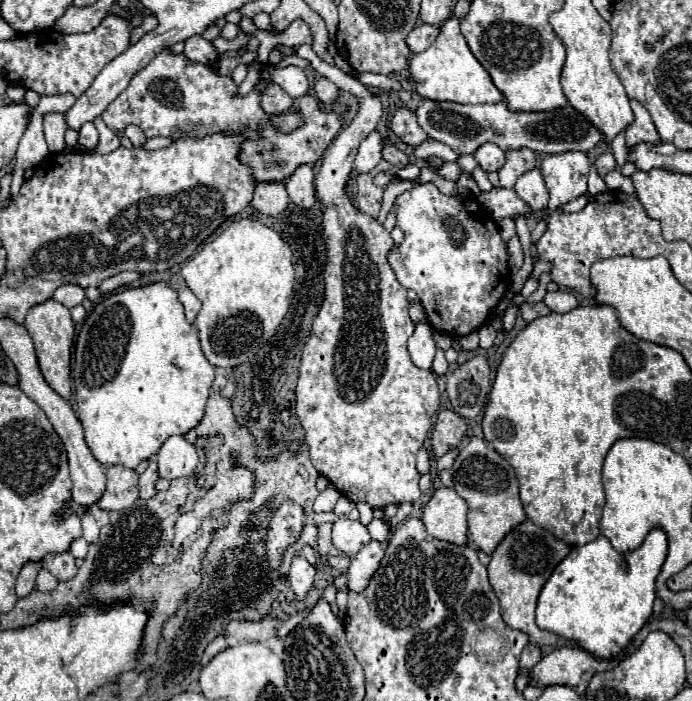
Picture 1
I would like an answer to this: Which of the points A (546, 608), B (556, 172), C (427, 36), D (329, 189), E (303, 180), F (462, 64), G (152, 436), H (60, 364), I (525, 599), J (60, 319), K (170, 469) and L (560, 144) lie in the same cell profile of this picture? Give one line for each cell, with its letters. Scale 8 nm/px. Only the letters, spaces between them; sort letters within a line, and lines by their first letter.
A
B
C
D
E
F
G
H J
I
K
L

